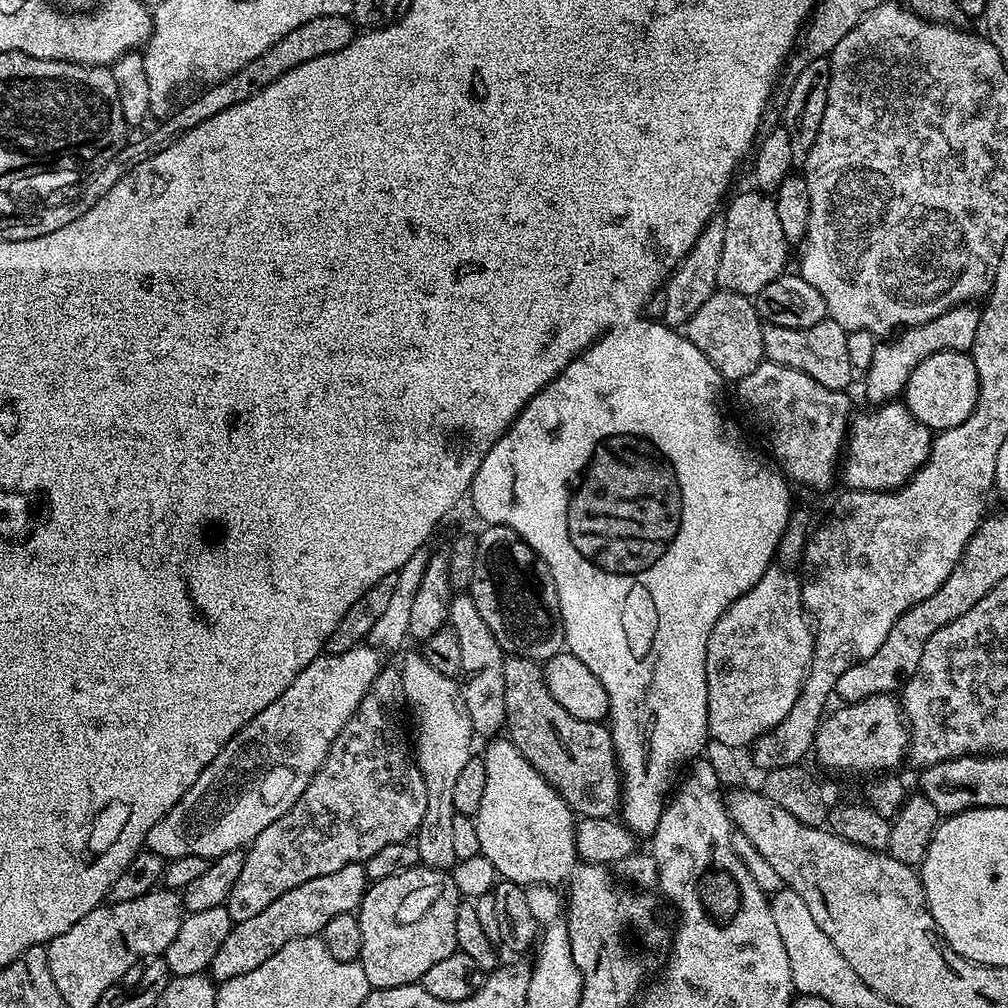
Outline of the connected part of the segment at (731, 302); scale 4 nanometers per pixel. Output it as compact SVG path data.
M723 290L715 291L702 306L699 306L686 325L686 335L691 344L698 346L698 350L706 354L706 358L714 366L714 370L718 370L721 378L732 382L746 378L746 374L765 363L763 333L764 324L753 301L737 292Z

